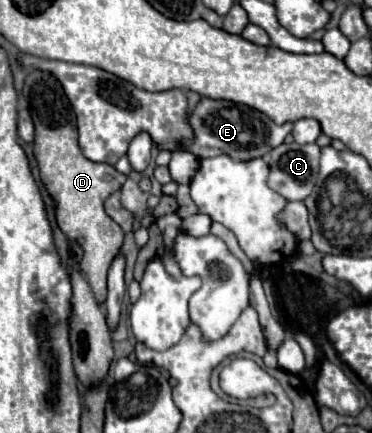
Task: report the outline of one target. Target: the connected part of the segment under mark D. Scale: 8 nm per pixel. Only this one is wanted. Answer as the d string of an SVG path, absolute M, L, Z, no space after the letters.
M37 68L29 70L21 92L27 104L33 106L31 116L35 122L35 158L39 164L41 180L57 204L57 224L69 240L77 240L81 244L81 270L85 272L97 302L103 304L107 298L107 268L125 240L123 228L107 216L103 204L123 186L127 176L109 164L97 164L83 156L77 144L75 112L67 94L63 92L63 86L51 72Z

